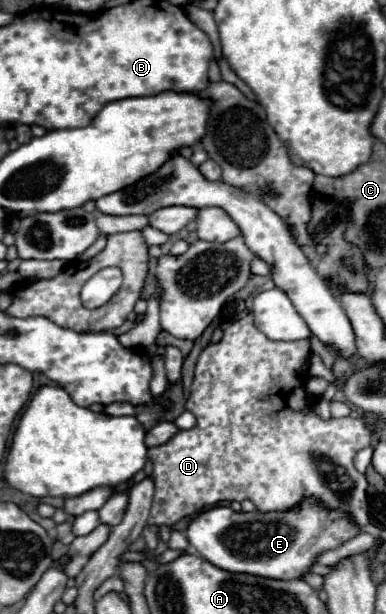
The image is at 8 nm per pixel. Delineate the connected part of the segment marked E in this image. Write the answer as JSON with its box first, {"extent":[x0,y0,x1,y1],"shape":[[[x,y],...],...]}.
{"extent":[188,496,360,580],"shape":[[[312,496],[278,512],[236,512],[230,506],[214,506],[200,512],[188,526],[188,542],[216,568],[272,580],[302,580],[316,564],[316,556],[358,534],[360,526],[350,512],[328,508]]]}

